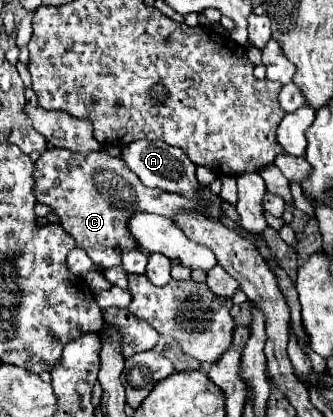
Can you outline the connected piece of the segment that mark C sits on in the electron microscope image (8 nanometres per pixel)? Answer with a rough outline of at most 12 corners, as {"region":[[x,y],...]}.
{"region":[[48,149],[35,199],[95,265],[139,249],[139,211],[215,221],[223,199],[145,187],[121,157]]}

